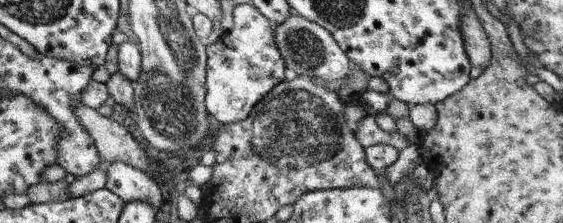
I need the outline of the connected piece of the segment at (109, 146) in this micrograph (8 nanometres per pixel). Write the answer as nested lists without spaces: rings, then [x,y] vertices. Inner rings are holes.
[[[74,104],[73,112],[93,141],[102,166],[122,162],[147,174],[157,173],[159,163],[148,157],[122,123],[104,118],[84,104]]]

